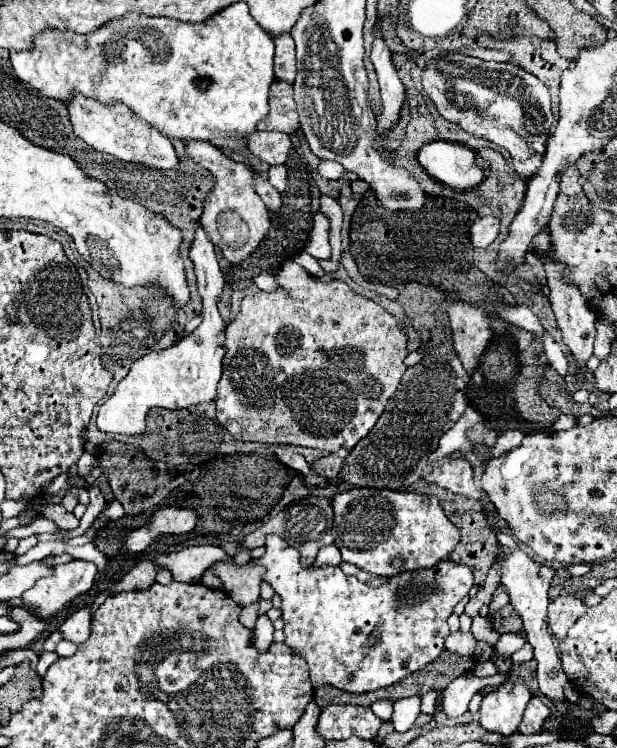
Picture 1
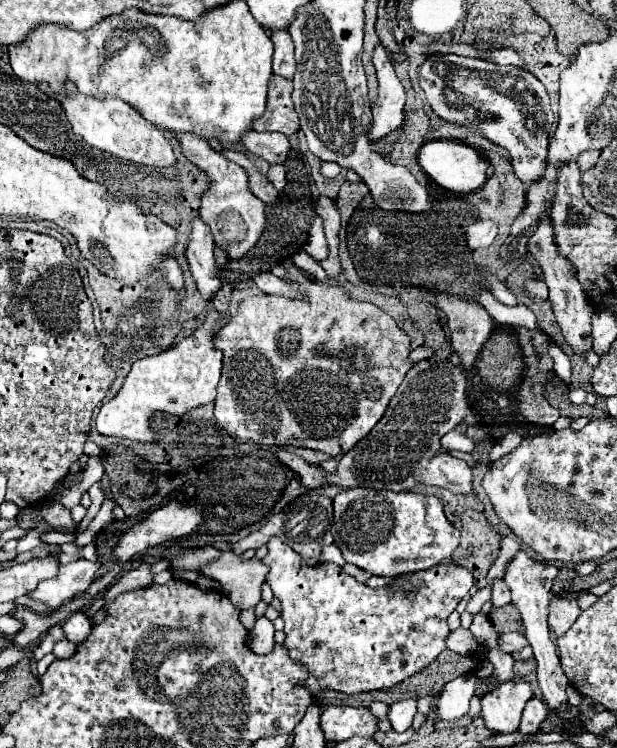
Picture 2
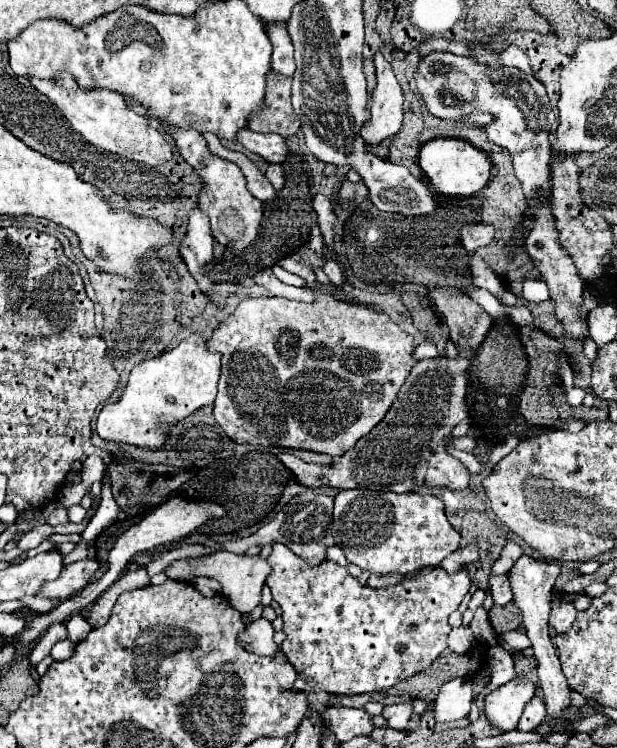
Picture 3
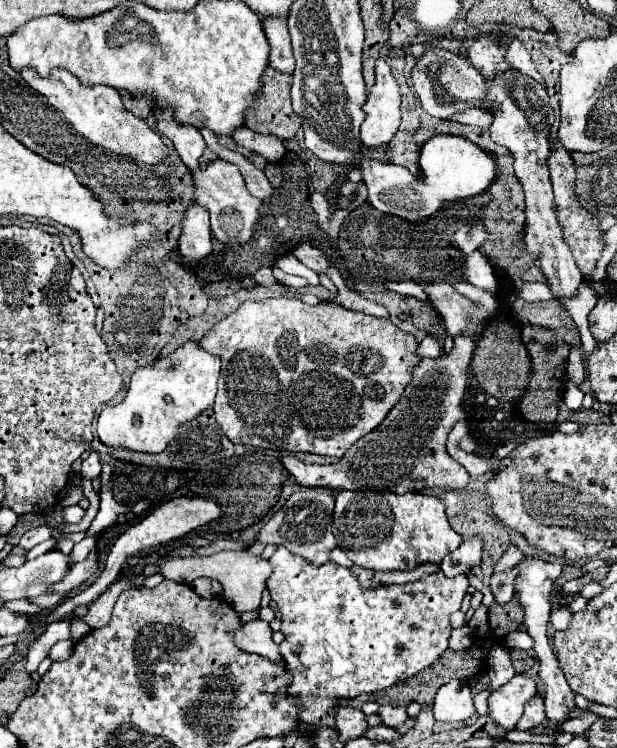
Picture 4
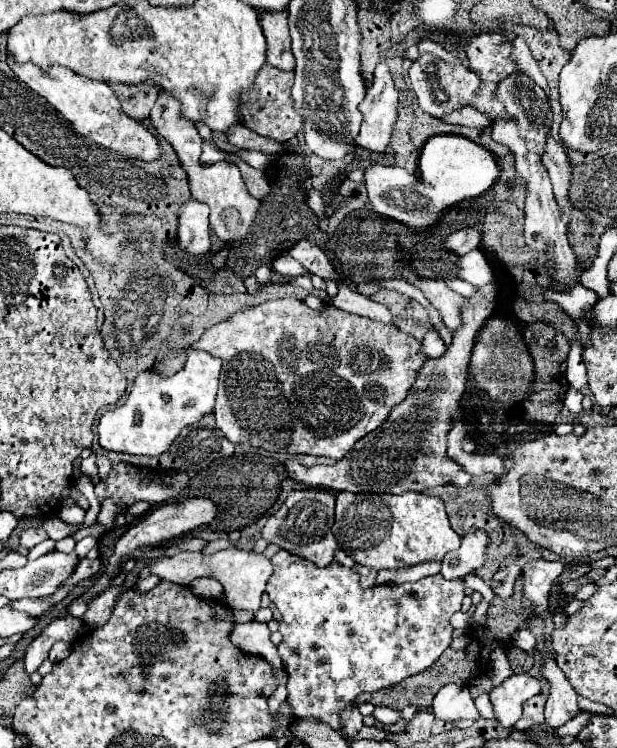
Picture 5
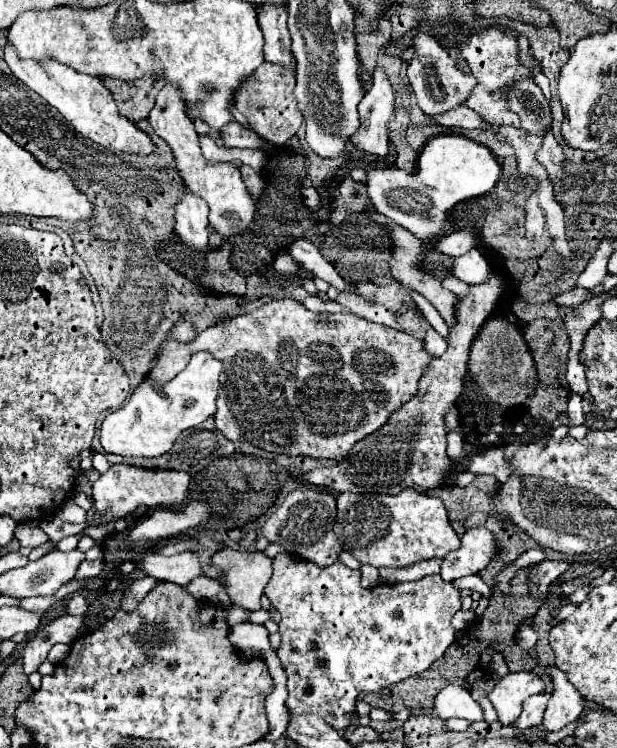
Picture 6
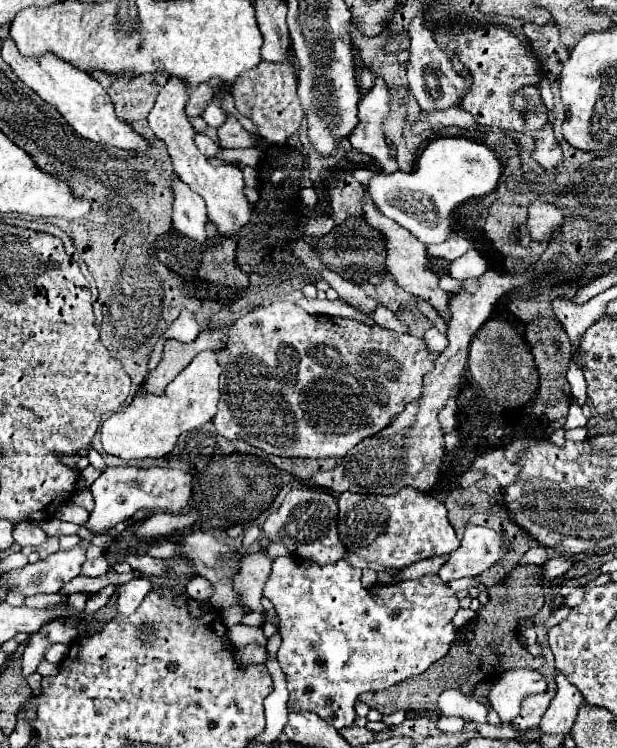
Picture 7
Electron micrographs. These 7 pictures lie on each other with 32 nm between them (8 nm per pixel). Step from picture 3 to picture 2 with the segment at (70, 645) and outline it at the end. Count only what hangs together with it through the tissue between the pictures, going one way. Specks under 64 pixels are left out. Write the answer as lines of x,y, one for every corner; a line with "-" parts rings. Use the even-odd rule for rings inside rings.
62,640
62,642
58,642
58,644
54,646
56,658
70,658
74,652
76,652
76,644
70,642
70,640

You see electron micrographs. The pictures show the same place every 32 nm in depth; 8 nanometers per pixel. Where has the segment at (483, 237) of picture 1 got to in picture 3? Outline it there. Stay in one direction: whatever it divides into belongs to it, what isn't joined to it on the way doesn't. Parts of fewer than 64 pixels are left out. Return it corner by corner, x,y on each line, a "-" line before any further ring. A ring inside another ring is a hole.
478,222
478,224
464,226
464,228
462,228
460,238
462,238
464,248
472,254
472,252
476,252
478,248
488,246
488,244
494,240
494,234
496,234
496,228
494,228
492,224

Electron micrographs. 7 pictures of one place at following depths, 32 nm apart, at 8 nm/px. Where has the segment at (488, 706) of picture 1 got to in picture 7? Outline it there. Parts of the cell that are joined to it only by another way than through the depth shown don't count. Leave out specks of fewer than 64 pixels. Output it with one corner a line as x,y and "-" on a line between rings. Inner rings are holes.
508,670
504,672
488,694
492,708
498,712
502,724
510,724
520,714
520,702
528,694
546,692
546,680
536,670

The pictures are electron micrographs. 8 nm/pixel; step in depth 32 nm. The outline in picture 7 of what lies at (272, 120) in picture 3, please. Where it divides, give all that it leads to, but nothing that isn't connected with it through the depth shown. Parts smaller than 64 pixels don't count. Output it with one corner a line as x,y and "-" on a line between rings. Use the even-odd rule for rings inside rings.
260,62
240,84
236,84
236,88
232,88
232,96
238,112
256,124
258,136
268,144
284,144
298,132
304,114
296,96
296,70
292,64

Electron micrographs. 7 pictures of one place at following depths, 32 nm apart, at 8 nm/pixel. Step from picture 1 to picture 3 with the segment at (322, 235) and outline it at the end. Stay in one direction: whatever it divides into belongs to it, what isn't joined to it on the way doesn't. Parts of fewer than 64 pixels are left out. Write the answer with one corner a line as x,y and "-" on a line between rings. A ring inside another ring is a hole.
316,222
316,224
312,226
312,230
310,230
310,242
308,242
308,248
310,248
312,252
316,252
320,258
326,256
324,236
322,236
322,232
320,232
320,224
318,224
318,222

